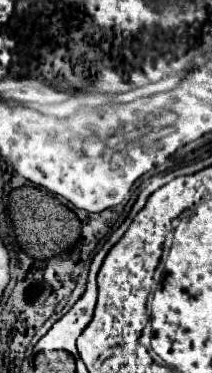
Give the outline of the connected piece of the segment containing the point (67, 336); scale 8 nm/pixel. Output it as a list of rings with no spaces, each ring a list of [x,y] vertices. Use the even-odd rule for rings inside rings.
[[[96,267],[90,269],[86,279],[86,291],[84,295],[72,305],[72,309],[58,319],[52,329],[38,341],[38,351],[52,351],[62,349],[72,355],[78,355],[76,351],[76,337],[82,333],[86,323],[92,319],[92,311],[96,305]]]

